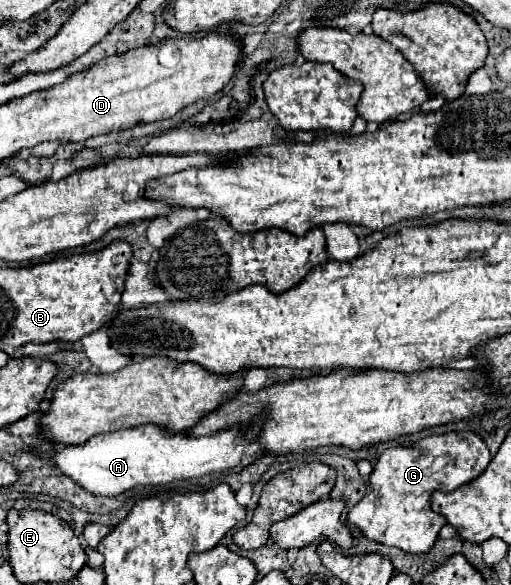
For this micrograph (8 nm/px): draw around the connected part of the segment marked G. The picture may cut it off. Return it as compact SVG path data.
M472 431L430 435L410 447L390 447L374 463L366 493L348 511L348 521L372 541L400 547L406 553L430 551L438 531L446 525L446 519L430 509L430 493L436 489L452 491L476 479L490 459L486 443Z

